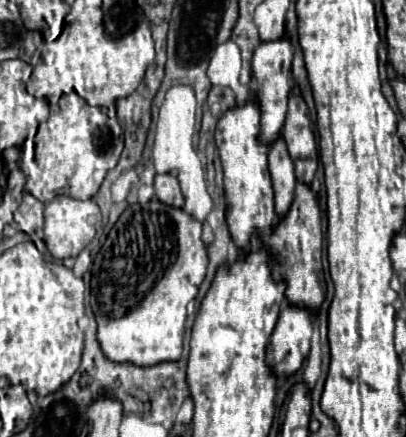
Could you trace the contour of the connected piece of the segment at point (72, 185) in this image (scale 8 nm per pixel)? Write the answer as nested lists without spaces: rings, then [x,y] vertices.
[[[77,93],[63,95],[57,103],[57,109],[51,111],[47,125],[45,123],[39,125],[35,140],[28,137],[21,147],[20,168],[27,175],[25,189],[43,203],[49,203],[57,195],[67,195],[73,199],[91,199],[99,191],[107,171],[117,165],[121,151],[123,151],[123,133],[115,113],[87,105],[85,99],[81,99]]]

